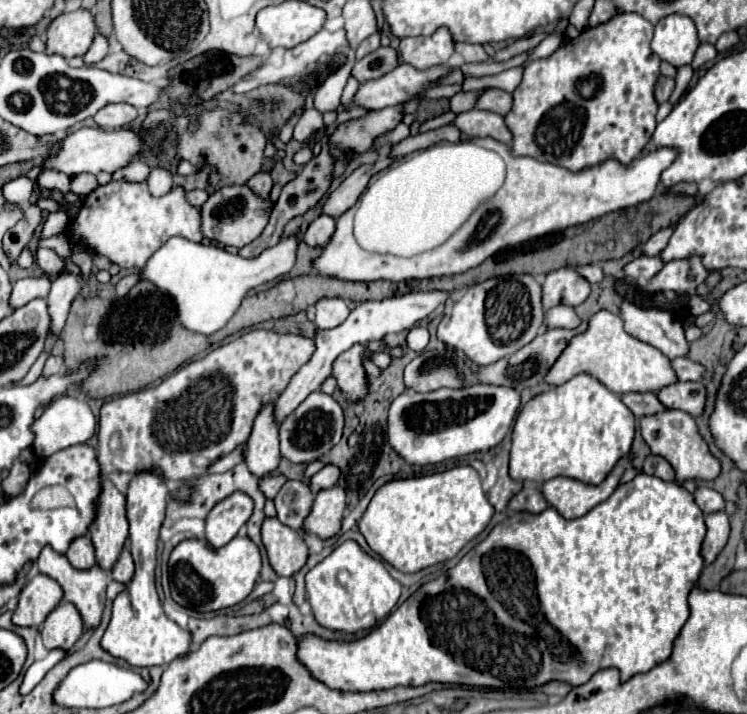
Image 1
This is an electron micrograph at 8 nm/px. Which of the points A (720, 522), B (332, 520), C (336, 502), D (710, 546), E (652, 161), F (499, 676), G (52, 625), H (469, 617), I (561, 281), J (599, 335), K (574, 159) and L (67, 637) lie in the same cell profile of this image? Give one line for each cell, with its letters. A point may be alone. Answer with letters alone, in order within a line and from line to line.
A D
B C
E
F H
G L
I
J
K

